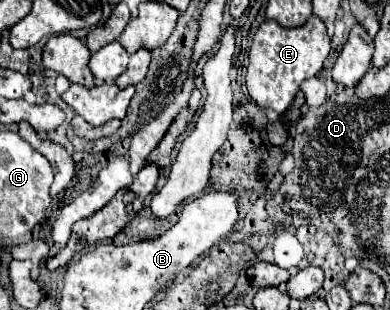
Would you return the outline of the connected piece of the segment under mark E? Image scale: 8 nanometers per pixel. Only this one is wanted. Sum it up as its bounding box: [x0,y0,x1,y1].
[247,17,331,115]

